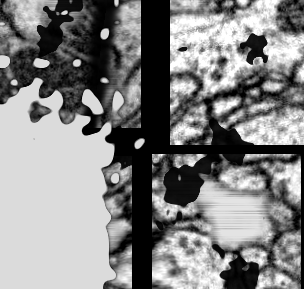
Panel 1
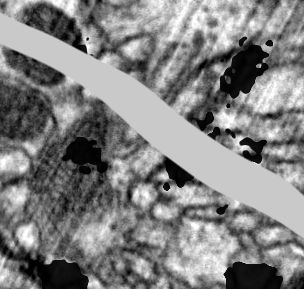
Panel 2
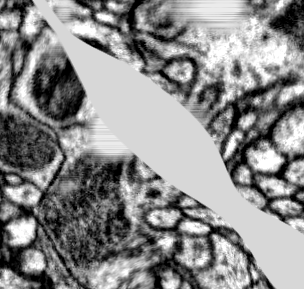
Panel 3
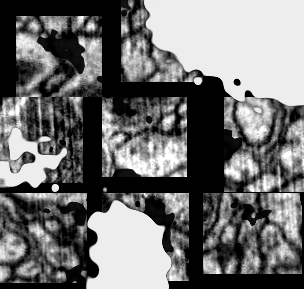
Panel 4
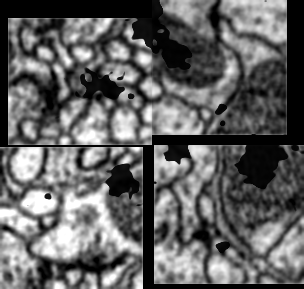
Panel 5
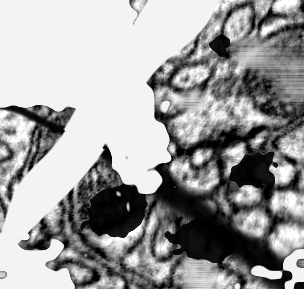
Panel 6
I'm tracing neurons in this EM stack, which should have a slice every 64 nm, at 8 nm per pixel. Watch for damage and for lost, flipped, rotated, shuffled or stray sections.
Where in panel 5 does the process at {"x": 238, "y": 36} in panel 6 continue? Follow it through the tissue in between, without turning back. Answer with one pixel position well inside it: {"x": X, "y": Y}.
{"x": 92, "y": 157}

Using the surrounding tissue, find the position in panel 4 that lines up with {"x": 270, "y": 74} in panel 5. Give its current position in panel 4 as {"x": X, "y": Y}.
{"x": 53, "y": 98}

